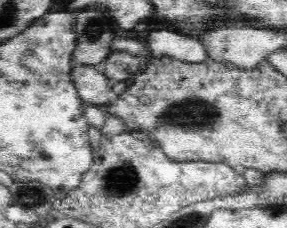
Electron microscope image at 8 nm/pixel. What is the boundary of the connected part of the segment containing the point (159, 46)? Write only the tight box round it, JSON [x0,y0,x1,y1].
[147,29,208,62]

